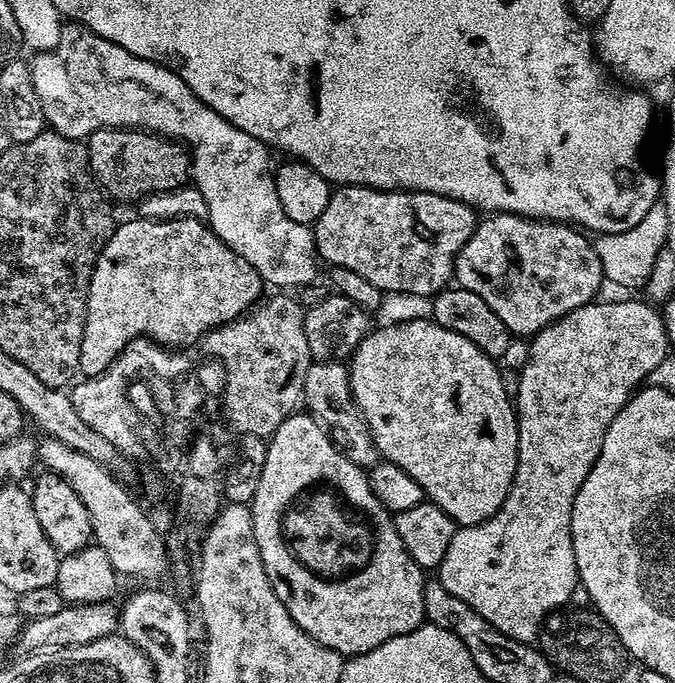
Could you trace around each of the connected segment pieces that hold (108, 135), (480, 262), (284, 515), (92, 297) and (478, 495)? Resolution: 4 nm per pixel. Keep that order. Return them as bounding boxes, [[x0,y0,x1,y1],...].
[[86,128,192,202],[454,212,606,338],[250,414,425,658],[80,218,262,377],[348,318,518,525]]

